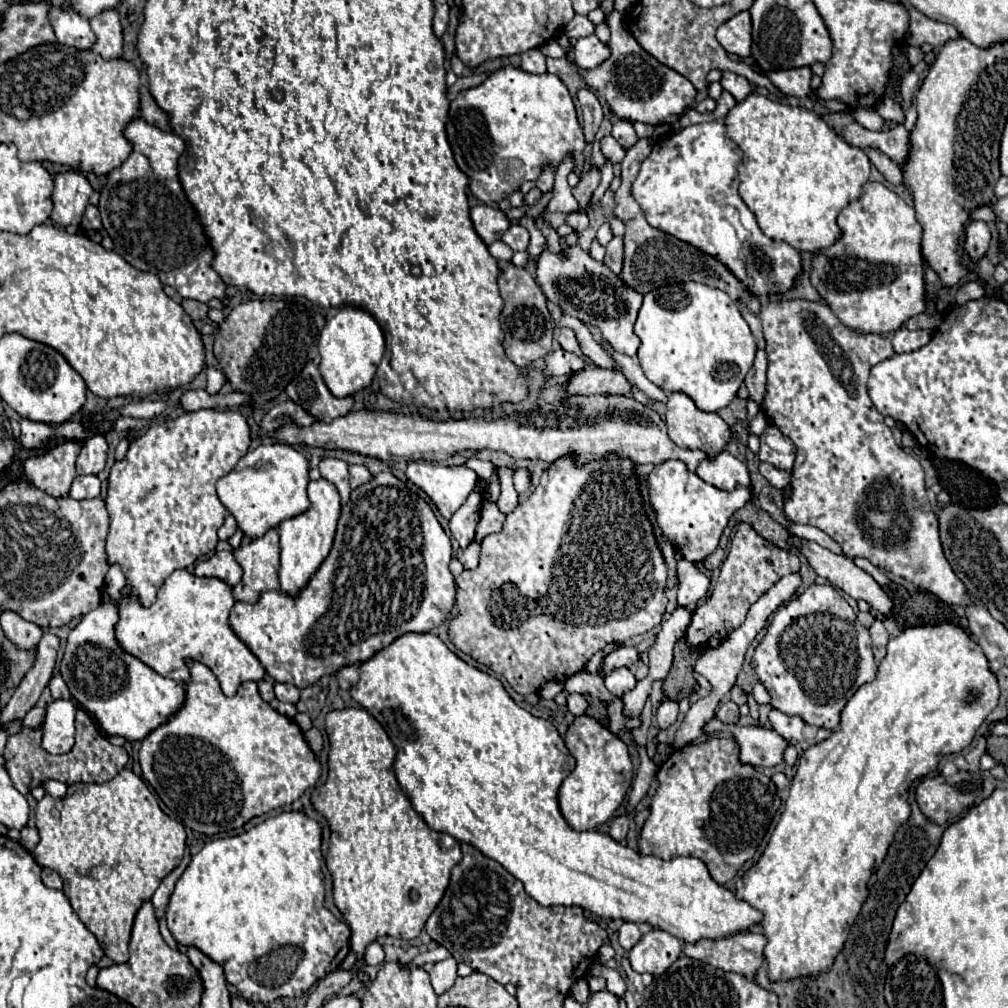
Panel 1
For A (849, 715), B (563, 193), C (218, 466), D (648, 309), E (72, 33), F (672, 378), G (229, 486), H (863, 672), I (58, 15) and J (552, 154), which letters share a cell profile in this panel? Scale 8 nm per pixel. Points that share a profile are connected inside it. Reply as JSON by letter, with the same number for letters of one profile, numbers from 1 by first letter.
{"A":1,"B":2,"C":3,"D":4,"E":5,"F":4,"G":6,"H":7,"I":5,"J":8}

